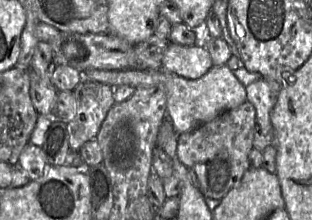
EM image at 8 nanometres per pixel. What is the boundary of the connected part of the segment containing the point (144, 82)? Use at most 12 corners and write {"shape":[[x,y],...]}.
{"shape":[[226,64],[198,79],[164,69],[88,69],[82,80],[162,87],[167,119],[191,132],[247,101]]}

